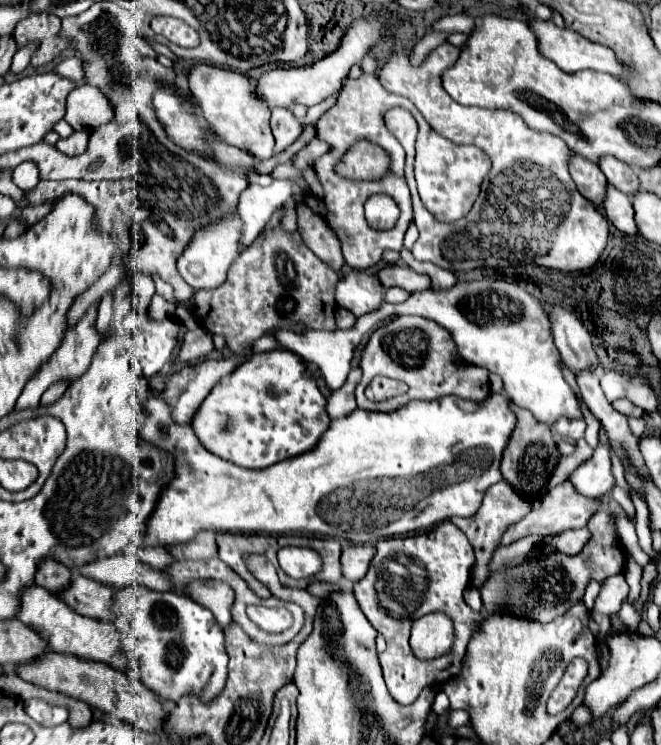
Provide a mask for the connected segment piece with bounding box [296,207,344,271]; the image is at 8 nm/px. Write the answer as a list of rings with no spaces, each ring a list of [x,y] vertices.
[[[296,207],[296,213],[298,233],[308,245],[308,249],[314,251],[334,271],[340,271],[344,267],[342,243],[338,241],[338,237],[334,237],[330,225],[326,225],[326,221],[320,215],[316,215],[310,207]]]

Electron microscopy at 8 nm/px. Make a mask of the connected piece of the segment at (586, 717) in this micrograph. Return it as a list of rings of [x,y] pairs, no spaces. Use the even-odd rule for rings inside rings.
[[[580,705],[580,707],[576,707],[576,709],[572,711],[572,715],[570,715],[568,721],[572,721],[572,723],[578,725],[578,727],[582,727],[582,725],[586,725],[586,723],[592,721],[592,715],[590,715],[590,711],[588,711],[584,705]]]

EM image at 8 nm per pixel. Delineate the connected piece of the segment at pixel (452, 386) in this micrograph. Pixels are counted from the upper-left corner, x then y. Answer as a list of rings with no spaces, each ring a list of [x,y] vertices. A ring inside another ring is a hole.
[[[400,315],[392,319],[390,323],[378,327],[372,335],[368,345],[362,351],[360,359],[360,369],[364,371],[360,385],[356,387],[356,399],[358,407],[366,411],[382,411],[382,413],[392,413],[398,407],[406,405],[408,401],[414,399],[440,399],[444,395],[454,395],[460,399],[472,399],[476,403],[486,401],[490,395],[490,383],[488,383],[488,371],[482,367],[456,367],[450,361],[450,345],[454,345],[450,333],[442,329],[438,323],[422,317],[412,317],[412,315]],[[376,375],[386,375],[386,377],[396,377],[408,385],[408,393],[400,397],[392,397],[384,401],[382,405],[374,405],[372,401],[366,399],[364,389],[366,385],[376,377]]]

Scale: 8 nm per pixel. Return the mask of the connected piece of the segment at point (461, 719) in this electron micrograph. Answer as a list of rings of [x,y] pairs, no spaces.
[[[450,711],[448,717],[448,729],[458,729],[468,723],[468,713],[466,711]]]

